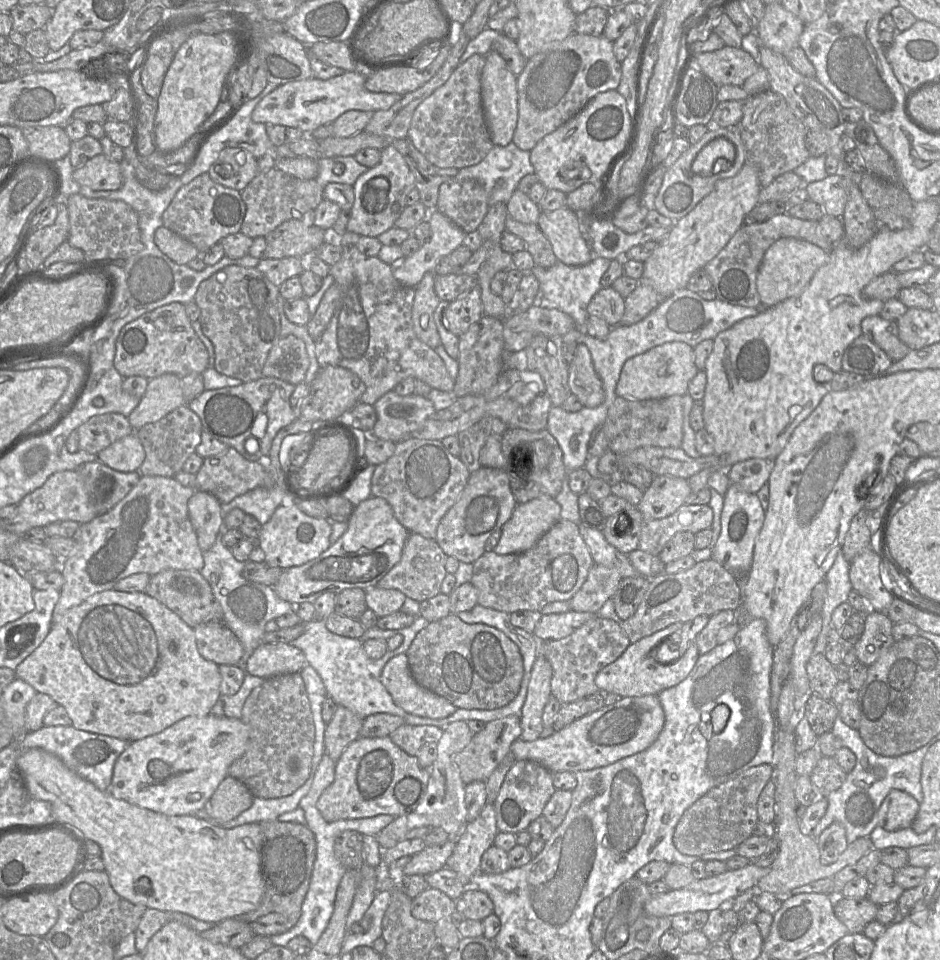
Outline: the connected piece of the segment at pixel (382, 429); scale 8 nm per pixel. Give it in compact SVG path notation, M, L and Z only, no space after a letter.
M394 390L385 393L373 404L377 421L371 433L383 440L399 442L420 428L436 409L432 401L415 393L401 396Z

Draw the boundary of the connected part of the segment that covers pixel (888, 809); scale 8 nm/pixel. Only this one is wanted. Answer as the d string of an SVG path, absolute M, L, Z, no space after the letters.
M893 789L879 809L879 825L887 831L912 828L920 803L905 791Z

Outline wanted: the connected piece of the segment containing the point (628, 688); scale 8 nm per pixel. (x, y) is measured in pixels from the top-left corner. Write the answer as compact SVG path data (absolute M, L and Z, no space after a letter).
M674 623L641 640L631 643L625 652L613 663L604 667L596 676L595 684L600 692L611 692L622 697L658 695L661 691L676 686L693 670L699 657L696 641L690 643L687 651L671 663L663 664L652 657L664 640L681 630L684 623Z

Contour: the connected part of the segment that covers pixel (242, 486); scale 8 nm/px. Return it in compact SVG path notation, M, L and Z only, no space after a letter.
M229 447L225 453L203 459L203 465L196 474L196 490L212 494L223 505L231 502L237 496L262 486L265 478L266 464L250 461L236 449Z

